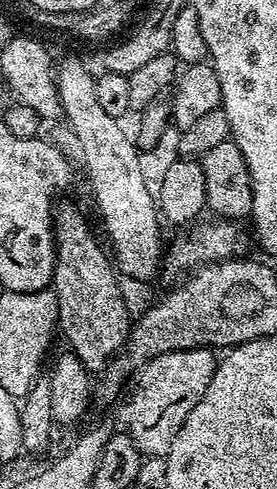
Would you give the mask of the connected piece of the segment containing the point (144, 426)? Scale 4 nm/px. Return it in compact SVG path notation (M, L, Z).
M210 348L179 349L171 353L156 355L136 372L137 384L133 387L133 396L129 399L129 427L127 434L141 452L142 456L169 454L171 441L175 433L187 421L187 413L199 405L211 377L215 373L219 359Z

